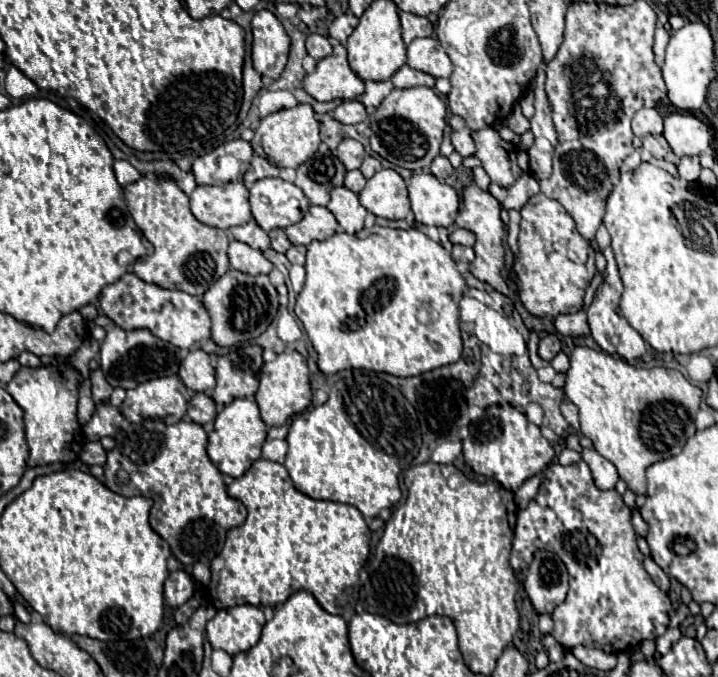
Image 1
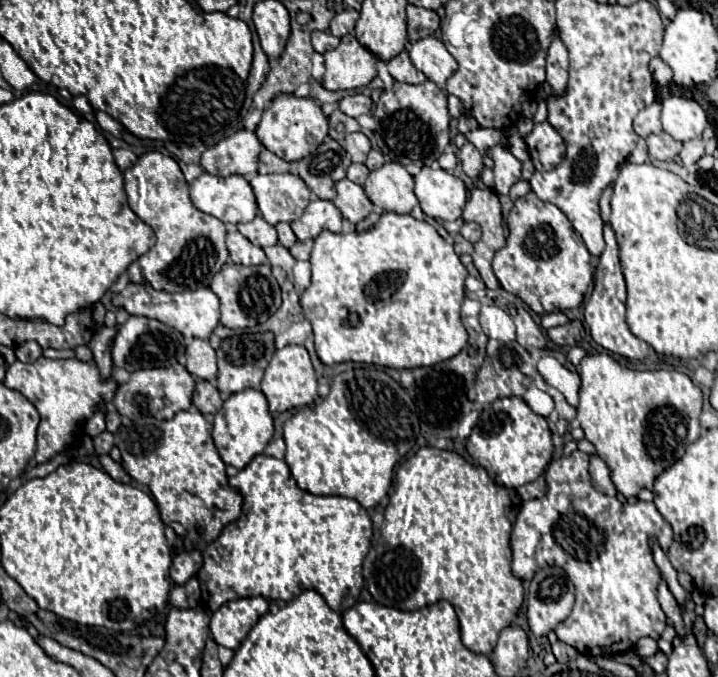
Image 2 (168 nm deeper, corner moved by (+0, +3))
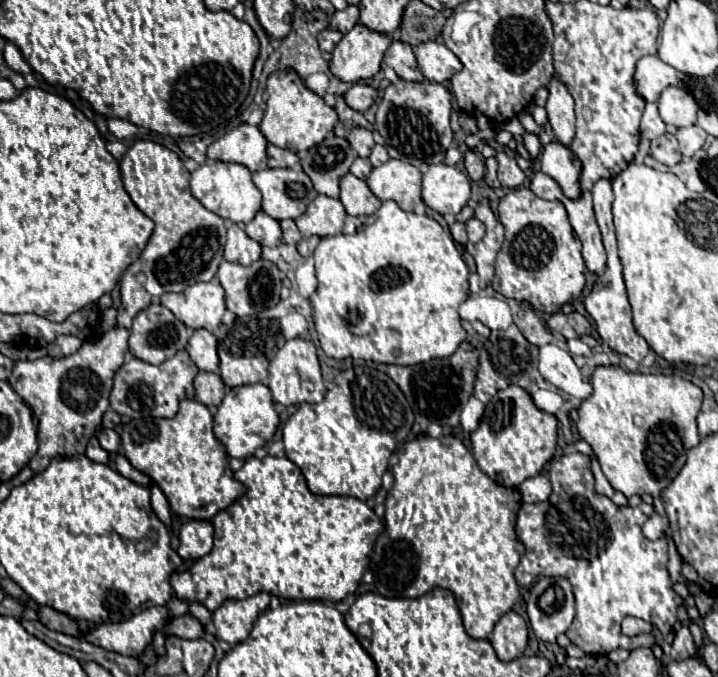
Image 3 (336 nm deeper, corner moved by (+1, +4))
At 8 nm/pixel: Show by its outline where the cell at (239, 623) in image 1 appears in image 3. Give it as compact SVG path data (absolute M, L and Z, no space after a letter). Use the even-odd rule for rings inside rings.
M260 592L244 600L226 600L220 608L214 610L212 622L216 626L216 638L228 644L244 642L250 634L250 628L260 612L270 604L271 595Z

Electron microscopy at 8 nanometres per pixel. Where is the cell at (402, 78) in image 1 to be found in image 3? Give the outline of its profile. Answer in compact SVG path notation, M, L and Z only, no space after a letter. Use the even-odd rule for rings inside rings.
M400 40L392 42L384 54L384 64L390 66L402 80L412 80L412 82L424 80L422 72L416 68L416 58L410 44L404 44Z

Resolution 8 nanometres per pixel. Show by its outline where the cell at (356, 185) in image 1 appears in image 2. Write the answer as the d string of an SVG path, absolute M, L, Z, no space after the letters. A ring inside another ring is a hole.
M353 163L349 169L347 169L347 179L351 179L353 183L357 185L363 185L365 179L369 175L369 169L363 165L363 163Z

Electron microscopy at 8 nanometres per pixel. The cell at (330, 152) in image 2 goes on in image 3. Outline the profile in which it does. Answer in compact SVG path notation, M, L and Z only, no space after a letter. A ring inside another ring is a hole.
M332 132L314 148L298 152L302 170L314 184L318 194L338 198L338 184L348 174L350 164L356 160L356 152L348 140L334 136Z

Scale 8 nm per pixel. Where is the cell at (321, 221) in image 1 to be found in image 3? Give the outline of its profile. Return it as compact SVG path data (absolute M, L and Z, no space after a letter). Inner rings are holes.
M316 196L306 212L296 218L296 226L304 238L316 234L320 238L324 236L334 236L342 232L346 218L346 210L340 200L328 198L328 196Z

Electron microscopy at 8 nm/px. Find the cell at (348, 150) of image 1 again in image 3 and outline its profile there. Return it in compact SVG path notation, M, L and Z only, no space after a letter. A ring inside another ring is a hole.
M354 128L350 132L350 136L348 136L348 142L350 142L350 146L354 148L354 152L360 158L368 158L370 156L370 150L374 148L372 132L370 130L364 130L364 128Z

